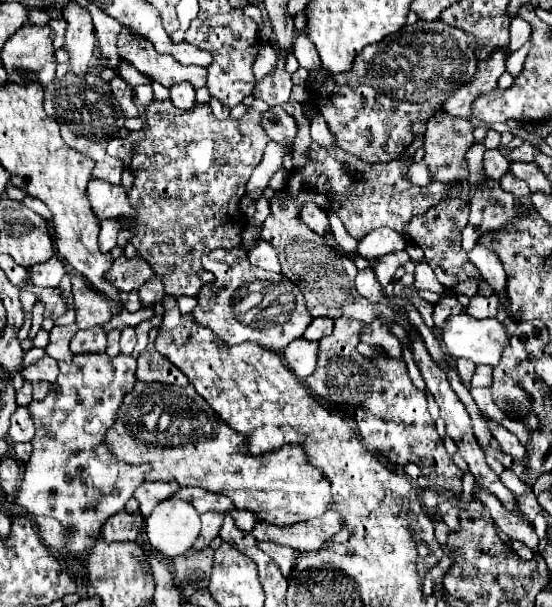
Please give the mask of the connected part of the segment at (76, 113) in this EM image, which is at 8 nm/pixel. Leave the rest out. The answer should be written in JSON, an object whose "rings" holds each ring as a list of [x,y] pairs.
{"rings":[[[67,72],[63,78],[55,78],[45,86],[43,98],[45,98],[43,100],[45,112],[57,118],[65,144],[95,160],[93,176],[103,178],[111,184],[119,184],[123,174],[123,164],[117,158],[111,158],[105,152],[105,146],[109,138],[113,138],[119,132],[117,128],[125,124],[125,116],[121,116],[121,110],[117,110],[117,100],[113,98],[109,82],[105,82],[99,74],[85,74],[81,78],[75,72]]]}

